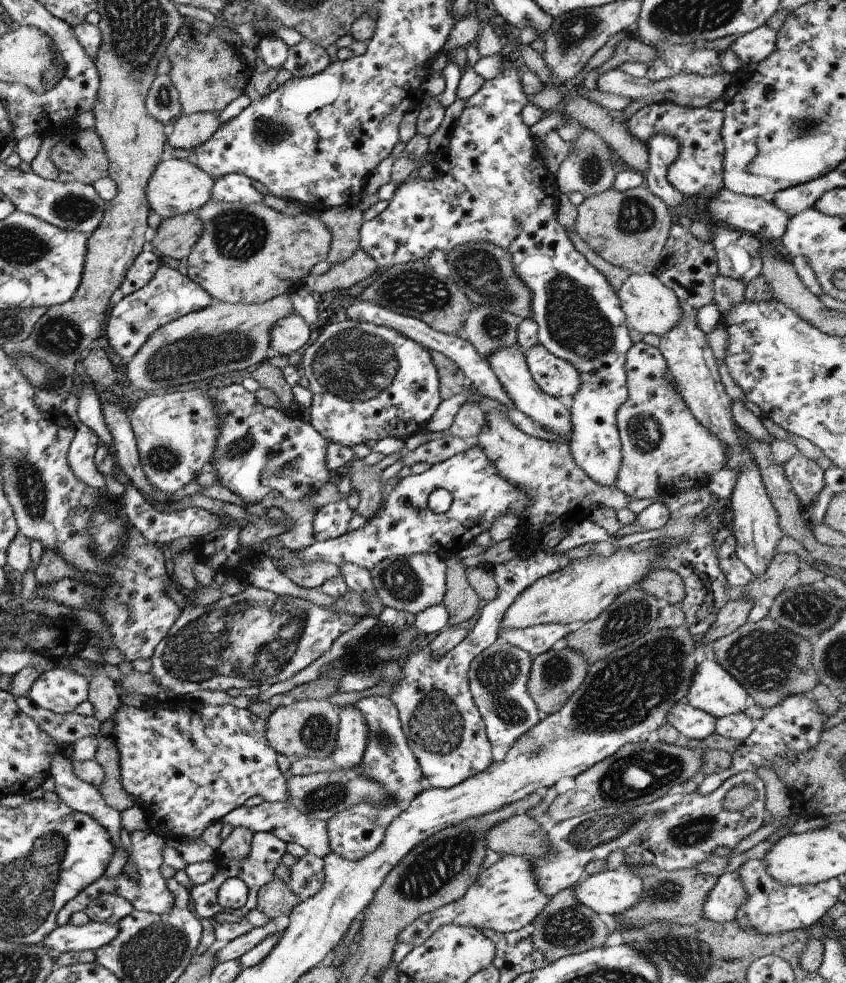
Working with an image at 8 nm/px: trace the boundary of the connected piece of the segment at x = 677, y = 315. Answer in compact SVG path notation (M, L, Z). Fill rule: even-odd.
M632 273L622 282L616 295L625 315L626 326L643 335L663 336L663 332L668 332L681 320L681 308L677 304L673 290L661 284L661 281L651 273L641 275Z

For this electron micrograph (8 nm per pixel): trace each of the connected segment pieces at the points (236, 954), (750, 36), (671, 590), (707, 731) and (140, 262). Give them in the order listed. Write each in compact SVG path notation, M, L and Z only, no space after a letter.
M267 920L265 926L252 927L249 932L245 932L245 934L230 940L228 943L219 945L215 951L215 960L217 960L217 963L222 963L238 959L245 952L249 952L251 948L255 948L267 936L280 933L281 931L277 930L273 920Z
M763 25L736 37L729 48L742 65L753 64L773 52L775 38L777 38L777 31Z
M659 566L651 568L638 586L647 594L653 595L662 605L679 605L685 596L683 580L675 572Z
M681 700L669 708L664 722L673 726L685 738L703 740L714 733L715 720L713 716L695 710L685 700Z
M144 247L127 269L121 284L118 286L119 292L125 296L145 286L153 278L155 270L159 268L159 260L159 256L150 247Z

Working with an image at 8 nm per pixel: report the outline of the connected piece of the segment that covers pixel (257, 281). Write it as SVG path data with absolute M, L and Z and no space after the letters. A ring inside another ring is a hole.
M211 198L195 211L201 222L201 236L186 256L186 275L198 284L213 301L259 304L289 292L289 288L309 273L311 266L325 261L331 234L321 220L308 211L289 216L261 204L213 202Z

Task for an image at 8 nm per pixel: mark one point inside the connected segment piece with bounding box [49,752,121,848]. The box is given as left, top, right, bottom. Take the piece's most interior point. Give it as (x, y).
(78, 795)

